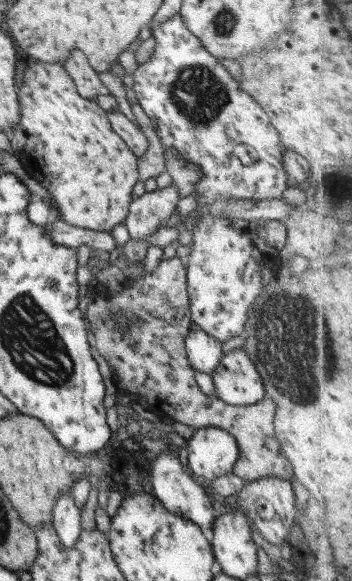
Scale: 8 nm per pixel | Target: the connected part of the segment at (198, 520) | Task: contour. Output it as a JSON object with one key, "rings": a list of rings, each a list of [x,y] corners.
{"rings":[[[168,448],[152,459],[150,463],[150,485],[154,497],[174,515],[192,521],[194,525],[200,528],[204,537],[212,541],[212,523],[214,523],[214,509],[204,489],[198,485],[188,474],[182,470],[180,461],[178,461],[177,451]]]}

